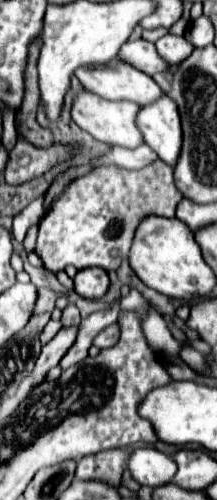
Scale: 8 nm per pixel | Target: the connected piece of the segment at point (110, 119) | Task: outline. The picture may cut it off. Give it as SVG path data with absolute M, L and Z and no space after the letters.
M81 90L73 98L73 106L71 106L71 118L81 130L89 132L99 142L105 142L109 146L123 146L123 148L137 148L143 144L141 132L135 126L137 112L139 106L135 102L109 102L97 98L97 94L91 94L87 90Z

